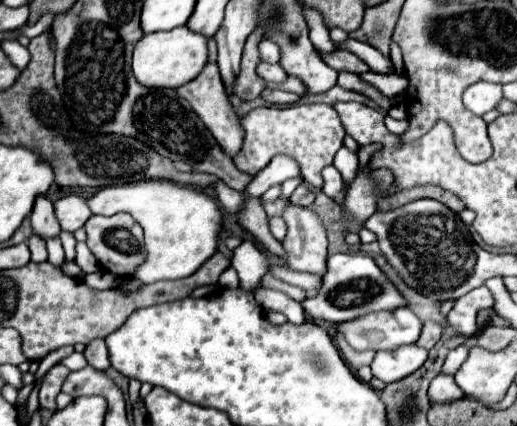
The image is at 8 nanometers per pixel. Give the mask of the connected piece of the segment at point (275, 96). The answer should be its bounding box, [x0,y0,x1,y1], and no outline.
[261,90,299,106]

